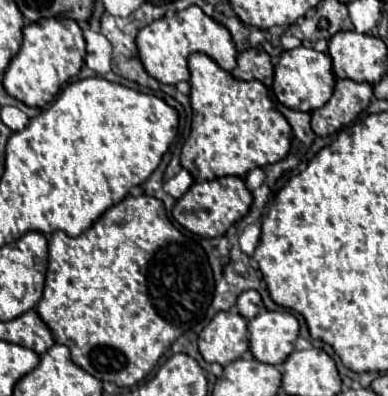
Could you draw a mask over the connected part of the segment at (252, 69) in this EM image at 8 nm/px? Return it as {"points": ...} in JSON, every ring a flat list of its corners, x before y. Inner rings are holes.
{"points":[[244,50,238,54,238,64,232,70,236,80,266,80,274,74,270,56,262,50]]}

